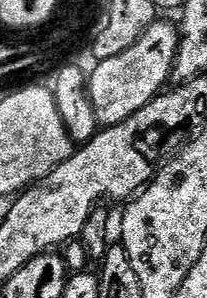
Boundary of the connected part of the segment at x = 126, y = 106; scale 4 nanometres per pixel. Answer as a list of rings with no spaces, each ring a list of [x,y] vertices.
[[[158,22],[146,30],[143,38],[139,38],[139,42],[131,46],[131,50],[123,50],[123,54],[115,54],[115,58],[100,61],[96,65],[98,68],[88,73],[89,97],[97,115],[98,125],[108,126],[123,122],[131,118],[131,114],[143,110],[147,102],[160,96],[173,75],[178,45],[178,29],[174,25],[172,28],[169,24]]]

